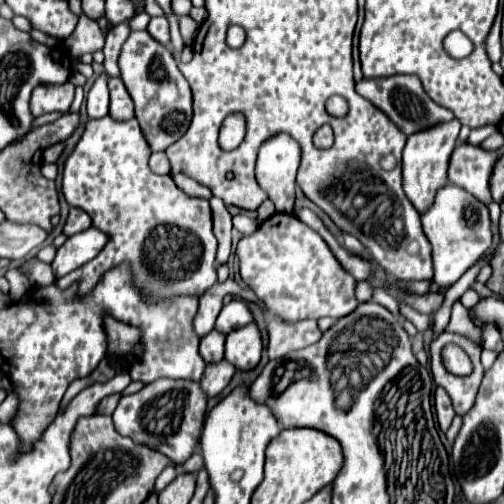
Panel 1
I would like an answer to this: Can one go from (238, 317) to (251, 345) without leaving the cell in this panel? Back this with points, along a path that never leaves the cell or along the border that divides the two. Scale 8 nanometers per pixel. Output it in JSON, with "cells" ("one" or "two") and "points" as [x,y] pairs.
{"cells":"two","points":[[226,336],[229,333],[231,333],[231,331],[241,329],[241,327],[245,327],[245,325],[249,325],[249,323],[254,322]]}

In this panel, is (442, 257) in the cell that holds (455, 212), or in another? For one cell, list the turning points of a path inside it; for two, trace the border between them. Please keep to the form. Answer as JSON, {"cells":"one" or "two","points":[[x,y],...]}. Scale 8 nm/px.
{"cells":"one","points":[[442,235]]}

